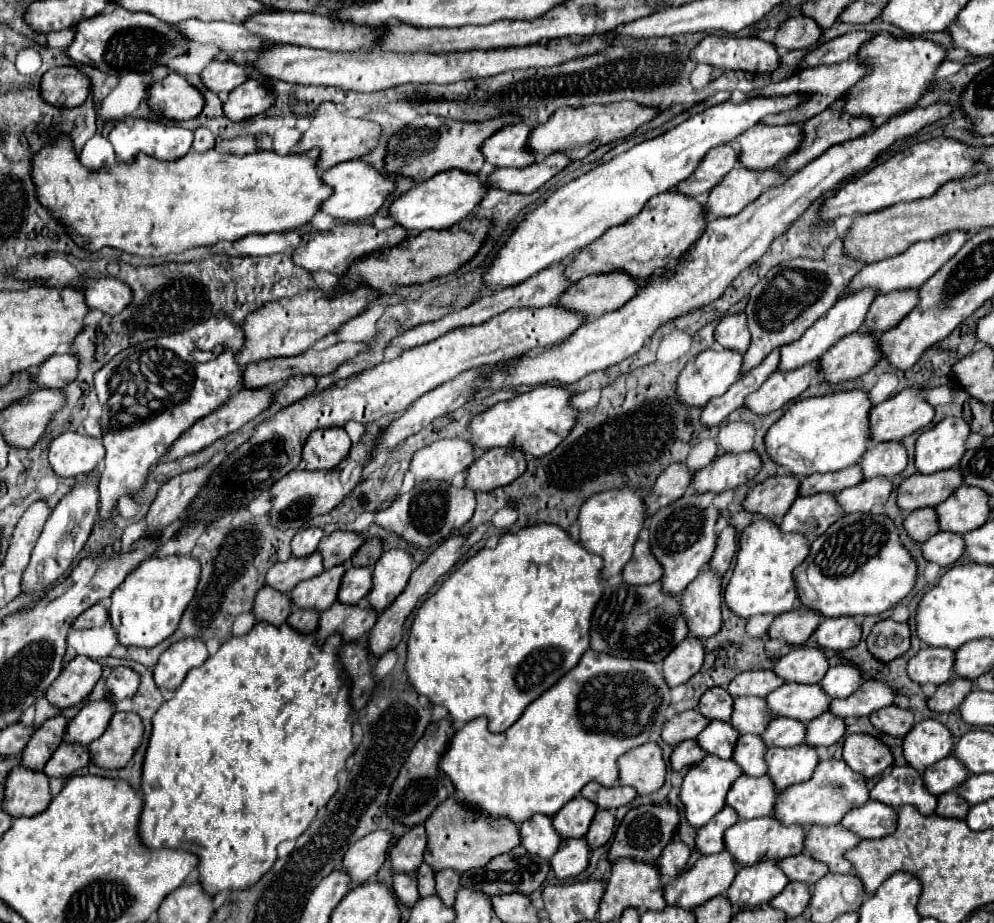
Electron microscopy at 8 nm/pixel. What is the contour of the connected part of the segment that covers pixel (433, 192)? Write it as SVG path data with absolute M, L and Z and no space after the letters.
M446 170L430 180L418 184L416 188L408 190L406 194L398 196L390 206L390 216L396 220L396 224L404 226L408 232L422 232L422 230L444 230L466 216L472 214L472 210L484 200L488 194L490 184L482 180L478 174L466 172L466 170Z

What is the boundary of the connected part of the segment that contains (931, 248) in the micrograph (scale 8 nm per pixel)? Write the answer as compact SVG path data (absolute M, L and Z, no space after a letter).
M952 232L952 234L944 234L936 240L928 240L928 242L916 242L912 244L908 250L904 250L902 254L872 262L868 266L864 266L848 284L848 288L840 294L840 298L854 294L862 288L874 288L878 294L888 294L888 292L896 292L896 290L918 290L936 270L940 270L940 266L944 266L944 262L948 262L958 250L960 246L970 238L968 232Z

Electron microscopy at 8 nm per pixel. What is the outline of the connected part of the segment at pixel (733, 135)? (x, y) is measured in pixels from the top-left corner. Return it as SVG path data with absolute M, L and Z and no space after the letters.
M804 94L752 96L740 102L726 100L568 182L518 224L510 240L498 252L492 268L484 274L486 286L516 286L550 264L576 254L576 250L598 240L608 228L624 224L636 216L652 196L676 188L698 168L708 150L736 140L748 128L760 124L764 116L792 110L806 100L808 96Z

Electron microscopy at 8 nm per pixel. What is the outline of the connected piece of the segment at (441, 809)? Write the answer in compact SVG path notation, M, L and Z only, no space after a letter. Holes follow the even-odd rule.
M454 796L446 798L432 814L430 818L424 822L426 826L426 834L428 834L428 846L424 850L424 862L418 868L418 892L420 896L432 896L434 894L434 871L452 869L456 872L466 872L470 868L480 868L484 864L488 864L496 854L508 852L512 850L512 846L518 844L518 826L514 822L498 820L498 822L490 822L490 818L484 812L478 810L470 810L462 804L458 804L458 800ZM458 822L460 822L460 846L458 846Z

